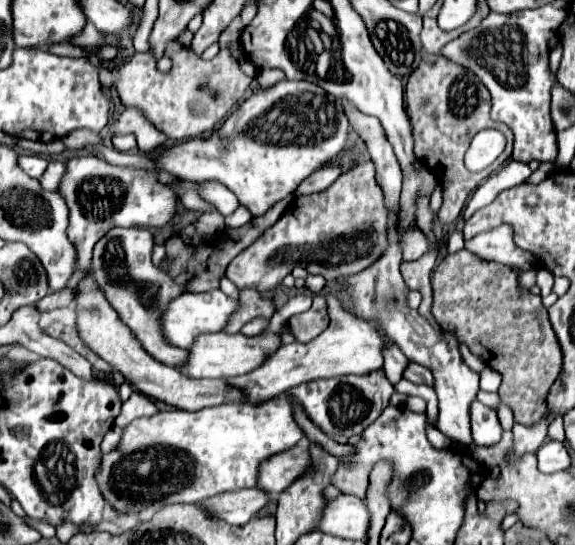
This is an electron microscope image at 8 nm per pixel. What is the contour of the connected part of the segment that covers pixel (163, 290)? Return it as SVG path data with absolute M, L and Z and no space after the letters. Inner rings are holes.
M115 227L93 249L95 281L103 289L107 301L119 313L121 321L133 331L133 335L137 335L137 341L145 347L145 351L169 367L179 367L187 359L189 351L169 347L169 343L165 343L165 337L161 335L161 315L165 313L165 307L169 307L169 303L183 293L183 289L165 271L159 271L151 263L151 255L153 235L149 229Z

